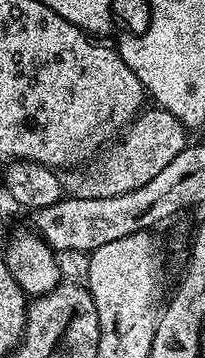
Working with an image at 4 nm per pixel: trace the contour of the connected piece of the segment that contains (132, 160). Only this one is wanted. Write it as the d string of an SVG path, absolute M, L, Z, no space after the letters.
M155 106L144 109L141 114L131 122L126 129L127 133L121 142L106 156L105 160L97 167L83 172L84 170L72 170L69 168L60 169L56 175L59 180L61 191L64 195L77 199L107 199L111 196L123 195L124 192L134 191L147 184L148 181L156 175L156 173L163 172L179 152L185 150L189 144L187 139L187 128L182 125L175 116L171 116L166 110Z

